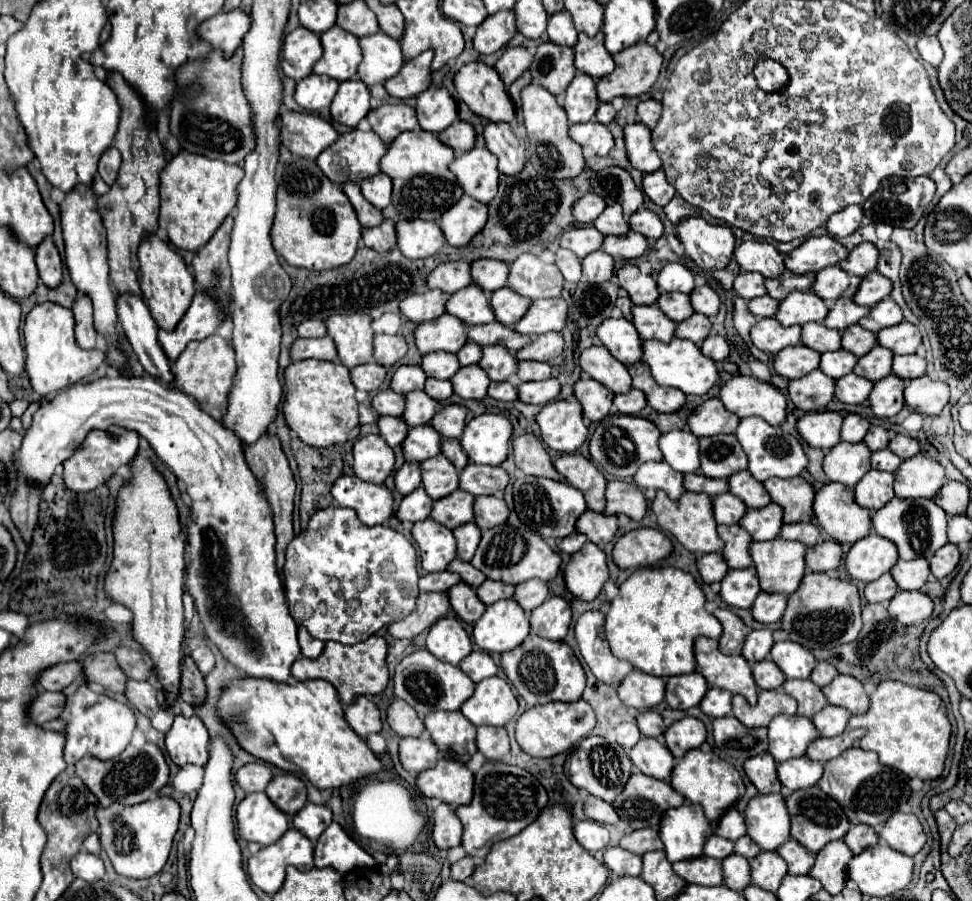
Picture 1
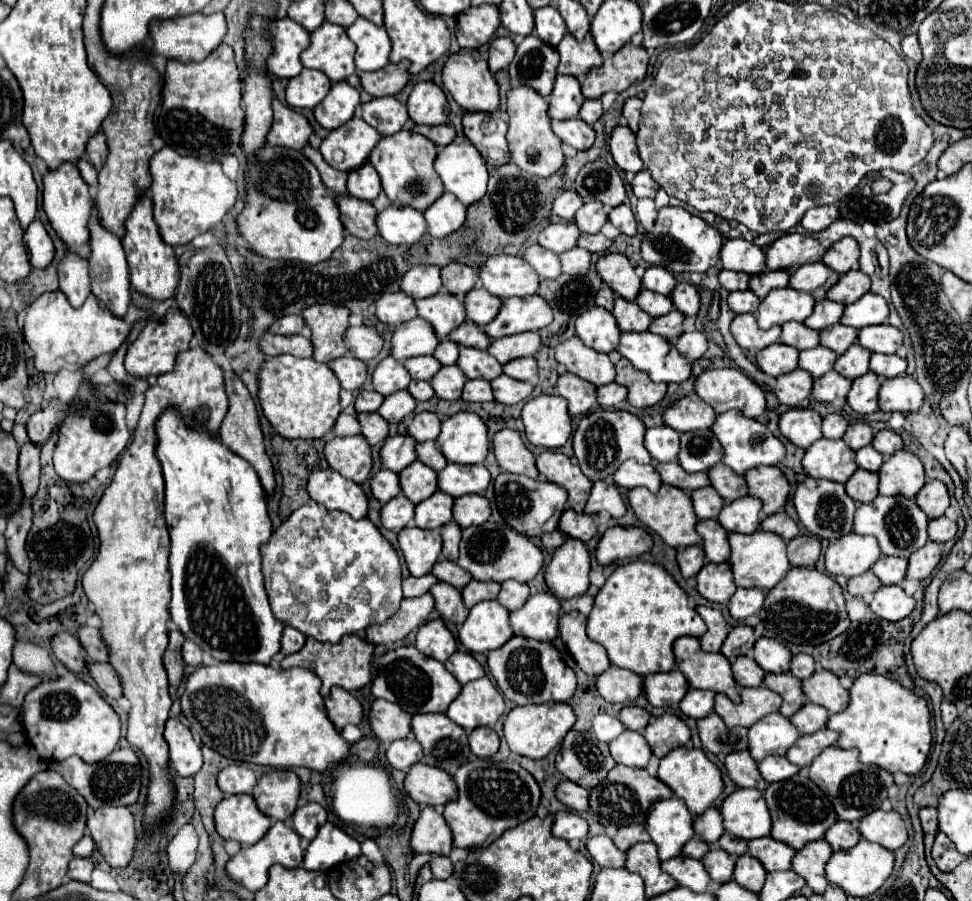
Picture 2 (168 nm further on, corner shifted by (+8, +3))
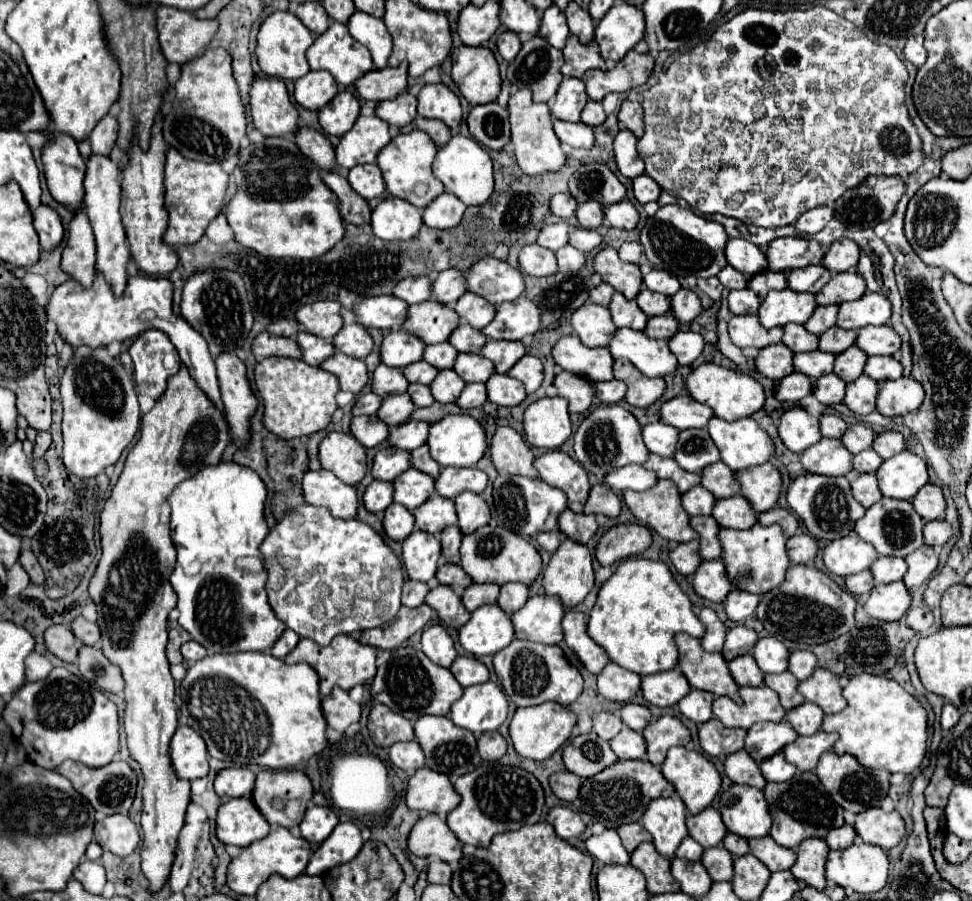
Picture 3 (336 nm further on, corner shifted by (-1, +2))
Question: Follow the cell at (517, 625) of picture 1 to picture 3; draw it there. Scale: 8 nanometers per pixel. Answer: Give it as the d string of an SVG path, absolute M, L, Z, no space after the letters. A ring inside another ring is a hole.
M480 606L472 618L460 628L460 644L474 656L496 654L514 640L514 626L510 616L498 606Z

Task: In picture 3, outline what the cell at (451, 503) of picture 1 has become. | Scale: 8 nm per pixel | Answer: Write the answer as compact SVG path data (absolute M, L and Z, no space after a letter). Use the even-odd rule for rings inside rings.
M432 494L432 498L428 498L428 502L416 508L412 514L416 518L416 528L430 532L430 534L438 534L446 526L456 524L454 500L442 498L440 494Z

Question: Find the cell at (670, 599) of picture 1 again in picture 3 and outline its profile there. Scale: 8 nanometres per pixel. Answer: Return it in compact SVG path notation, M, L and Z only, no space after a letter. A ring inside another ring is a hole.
M630 558L616 568L612 578L600 588L588 618L588 634L608 652L610 660L640 676L676 668L678 650L674 636L678 632L702 638L706 626L692 612L688 594L672 578L668 566L646 558Z

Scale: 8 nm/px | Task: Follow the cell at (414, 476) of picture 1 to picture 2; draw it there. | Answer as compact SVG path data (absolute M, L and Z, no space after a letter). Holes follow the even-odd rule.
M383 469L371 477L371 493L381 505L385 505L393 497L397 497L399 491L401 491L399 489L399 477L395 473L389 473L387 469Z

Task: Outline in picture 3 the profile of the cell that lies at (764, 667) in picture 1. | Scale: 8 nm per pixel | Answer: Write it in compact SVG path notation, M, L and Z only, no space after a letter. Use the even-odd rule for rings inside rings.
M750 654L730 660L728 668L738 686L762 686L764 684L764 672L758 668L756 660Z

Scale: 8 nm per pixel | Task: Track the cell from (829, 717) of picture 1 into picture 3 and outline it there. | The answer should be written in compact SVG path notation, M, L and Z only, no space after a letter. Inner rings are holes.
M804 702L802 706L794 708L792 712L786 714L786 720L792 722L794 730L802 736L812 736L822 728L822 720L824 720L824 712L820 710L820 706Z

